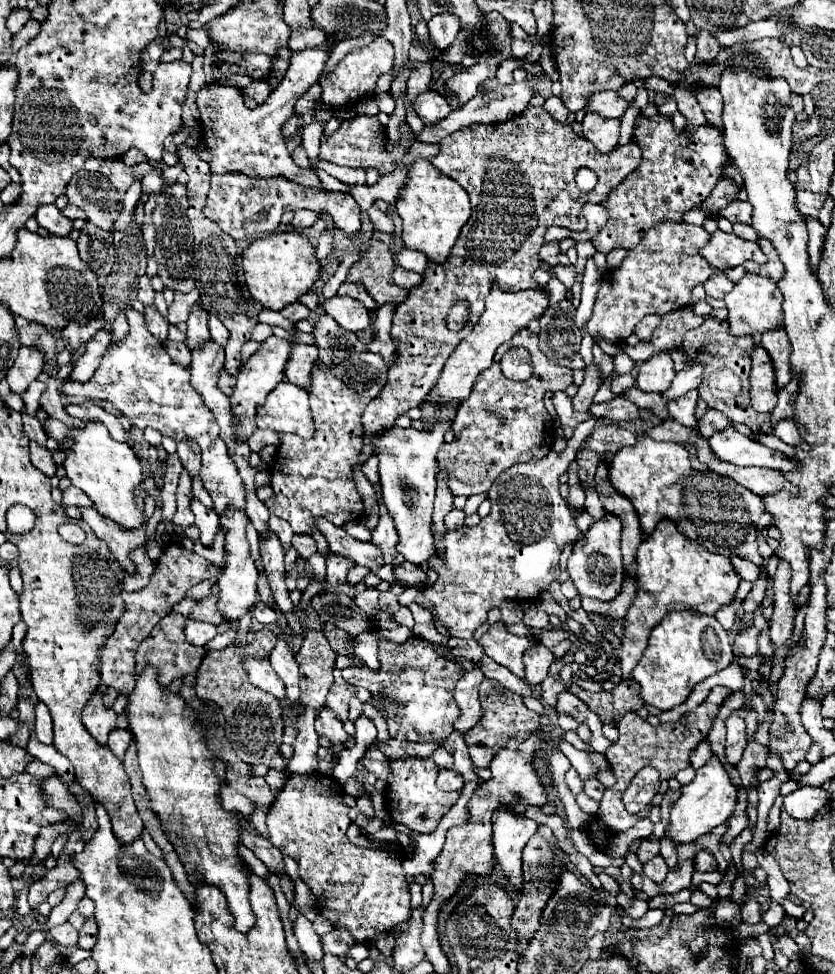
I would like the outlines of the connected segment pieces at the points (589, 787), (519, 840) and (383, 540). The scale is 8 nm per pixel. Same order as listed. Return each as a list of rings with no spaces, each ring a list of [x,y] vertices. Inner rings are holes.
[[[585,781],[585,793],[591,797],[591,799],[595,799],[595,801],[599,801],[601,797],[603,797],[603,785],[599,783],[599,781]]]
[[[499,805],[493,815],[493,847],[509,883],[519,891],[523,887],[521,853],[525,843],[537,831],[537,823],[513,813],[509,805]]]
[[[377,491],[377,503],[379,503],[379,525],[373,531],[373,545],[377,545],[383,553],[385,563],[403,563],[405,559],[401,557],[401,553],[397,553],[395,545],[397,545],[397,529],[393,529],[393,519],[389,517],[385,503],[381,501],[381,493]]]

